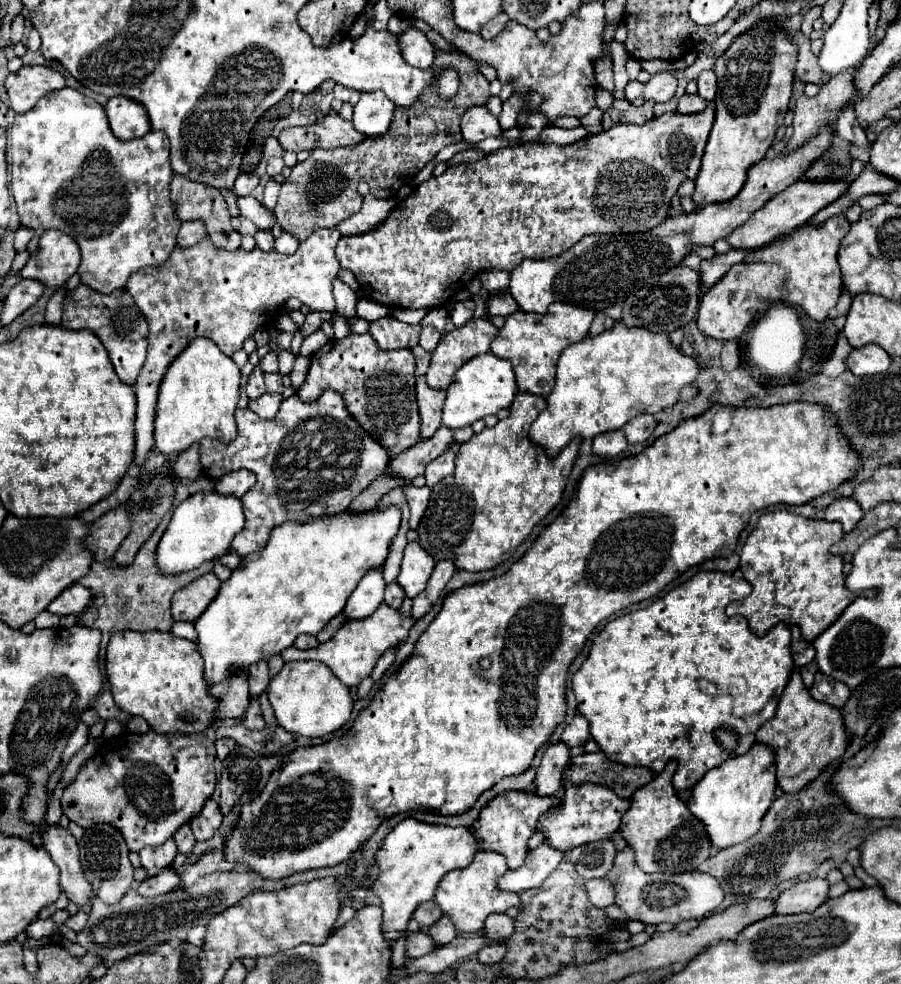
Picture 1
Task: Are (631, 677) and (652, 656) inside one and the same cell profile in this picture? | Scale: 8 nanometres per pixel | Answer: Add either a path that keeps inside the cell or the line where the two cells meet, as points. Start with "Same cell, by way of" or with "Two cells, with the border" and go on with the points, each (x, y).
Same cell, by way of (636, 660)

